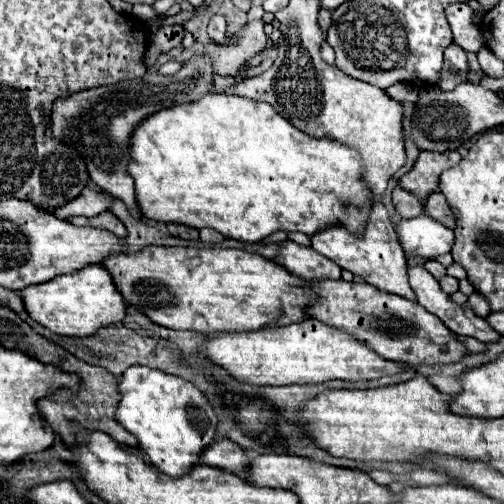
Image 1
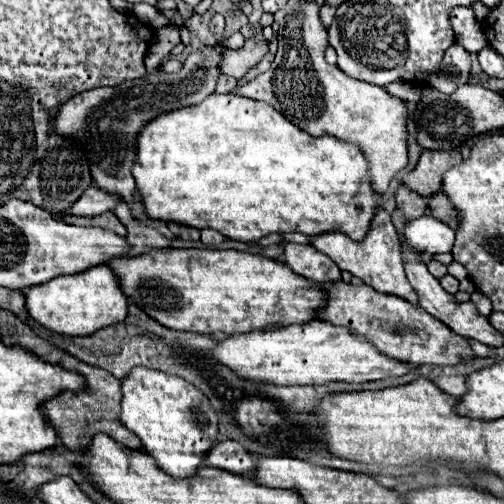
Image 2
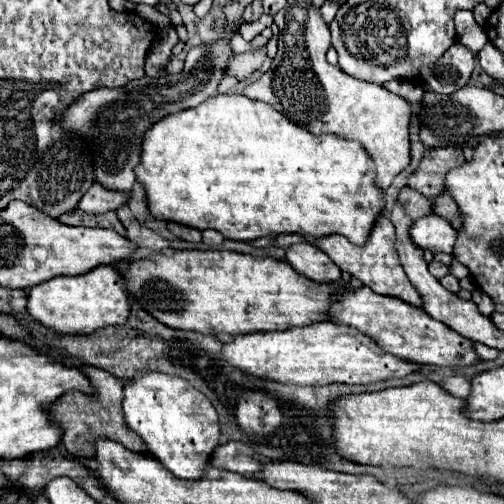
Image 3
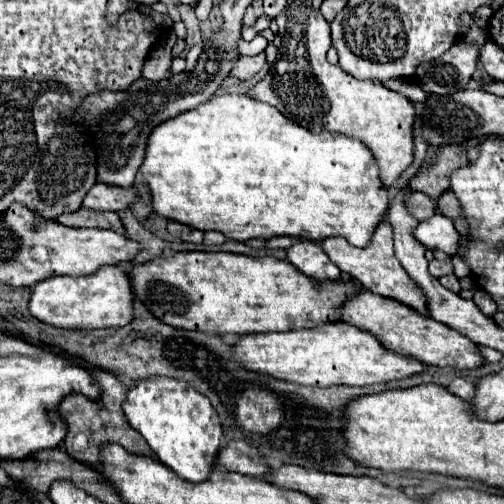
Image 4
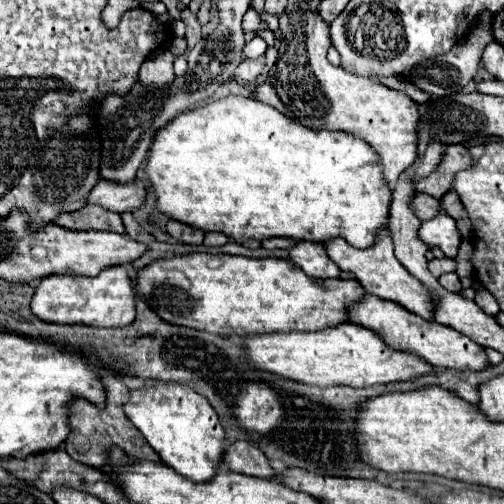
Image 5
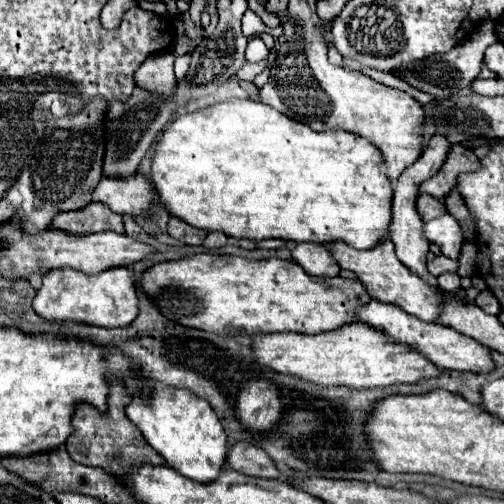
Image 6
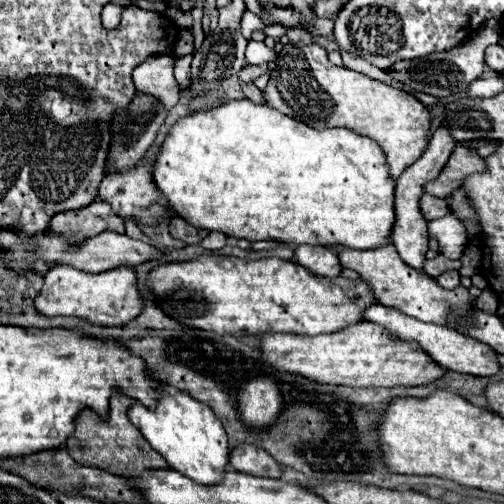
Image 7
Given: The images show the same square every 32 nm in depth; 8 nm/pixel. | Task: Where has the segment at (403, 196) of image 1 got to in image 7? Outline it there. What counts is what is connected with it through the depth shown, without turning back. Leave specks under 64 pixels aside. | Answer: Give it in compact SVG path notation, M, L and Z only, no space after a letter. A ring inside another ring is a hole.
M424 194L424 196L422 196L420 208L422 208L422 214L424 214L424 218L426 218L428 222L430 222L430 220L436 220L436 218L440 218L440 216L450 214L448 200L436 198L436 196L432 196L432 194Z

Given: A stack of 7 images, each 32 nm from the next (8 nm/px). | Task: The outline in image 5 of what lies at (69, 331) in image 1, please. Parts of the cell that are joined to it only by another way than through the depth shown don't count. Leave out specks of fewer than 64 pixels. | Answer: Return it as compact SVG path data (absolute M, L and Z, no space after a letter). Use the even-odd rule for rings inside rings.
M124 266L104 268L98 276L80 274L52 274L42 278L32 298L32 312L54 324L84 324L96 328L128 326L136 316L136 294L130 272Z

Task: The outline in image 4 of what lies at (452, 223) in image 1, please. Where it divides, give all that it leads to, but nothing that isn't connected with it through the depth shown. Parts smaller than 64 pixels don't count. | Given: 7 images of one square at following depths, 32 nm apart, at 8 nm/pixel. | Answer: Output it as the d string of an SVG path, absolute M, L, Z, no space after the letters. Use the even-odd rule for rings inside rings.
M448 190L448 192L444 192L444 194L440 196L440 200L438 200L438 212L444 214L444 216L448 216L448 218L452 218L456 230L458 230L462 236L468 234L468 222L464 220L464 212L462 212L460 202L456 200L454 192Z

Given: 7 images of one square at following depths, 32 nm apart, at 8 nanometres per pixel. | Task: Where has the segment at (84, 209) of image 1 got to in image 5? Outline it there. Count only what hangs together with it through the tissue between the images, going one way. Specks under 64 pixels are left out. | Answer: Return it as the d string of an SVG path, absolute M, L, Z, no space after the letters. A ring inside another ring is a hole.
M100 180L88 196L88 204L100 204L118 214L134 212L142 208L144 202L146 186L140 180L134 180L134 184L112 184L110 180Z

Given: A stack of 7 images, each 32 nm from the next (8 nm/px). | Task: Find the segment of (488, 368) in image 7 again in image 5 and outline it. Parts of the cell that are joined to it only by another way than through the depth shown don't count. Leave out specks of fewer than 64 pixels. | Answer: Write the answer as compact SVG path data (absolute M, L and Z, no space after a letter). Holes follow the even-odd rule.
M366 296L364 300L360 300L354 308L350 308L350 322L354 324L362 324L374 332L378 332L386 344L406 350L406 352L414 352L418 356L422 356L426 362L430 362L436 368L454 368L454 370L486 370L490 366L490 360L486 356L486 348L476 344L474 340L468 340L468 336L438 324L438 322L430 322L430 320L422 320L420 316L408 312L406 308L388 302L388 300L380 300L376 296Z

